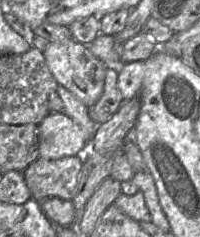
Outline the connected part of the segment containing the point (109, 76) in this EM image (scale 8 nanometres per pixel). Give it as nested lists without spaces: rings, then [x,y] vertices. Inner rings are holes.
[[[107,68],[103,93],[94,105],[88,107],[89,117],[102,124],[118,111],[123,101],[118,88],[118,72]]]

